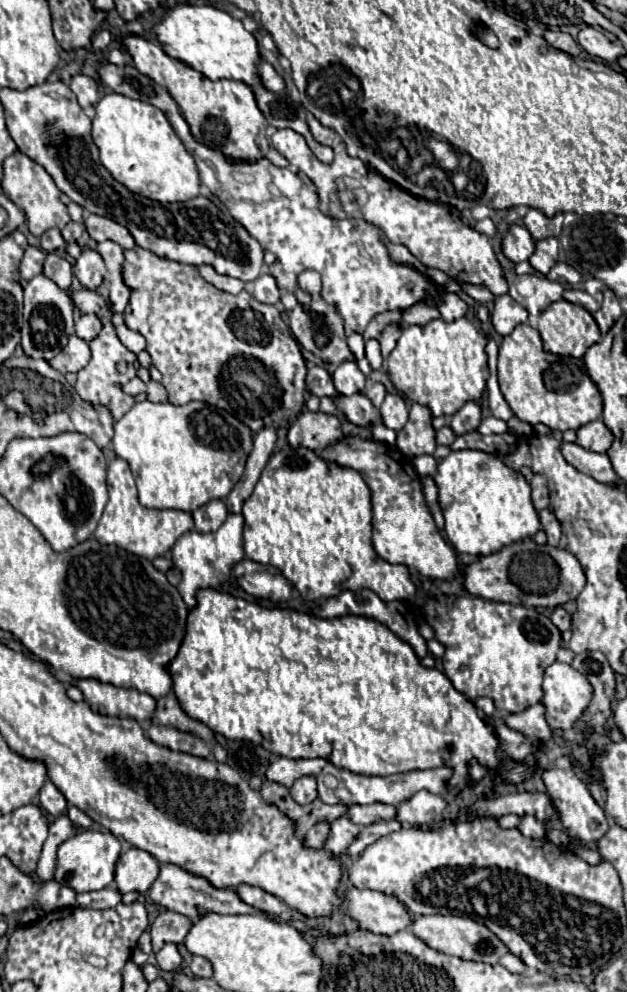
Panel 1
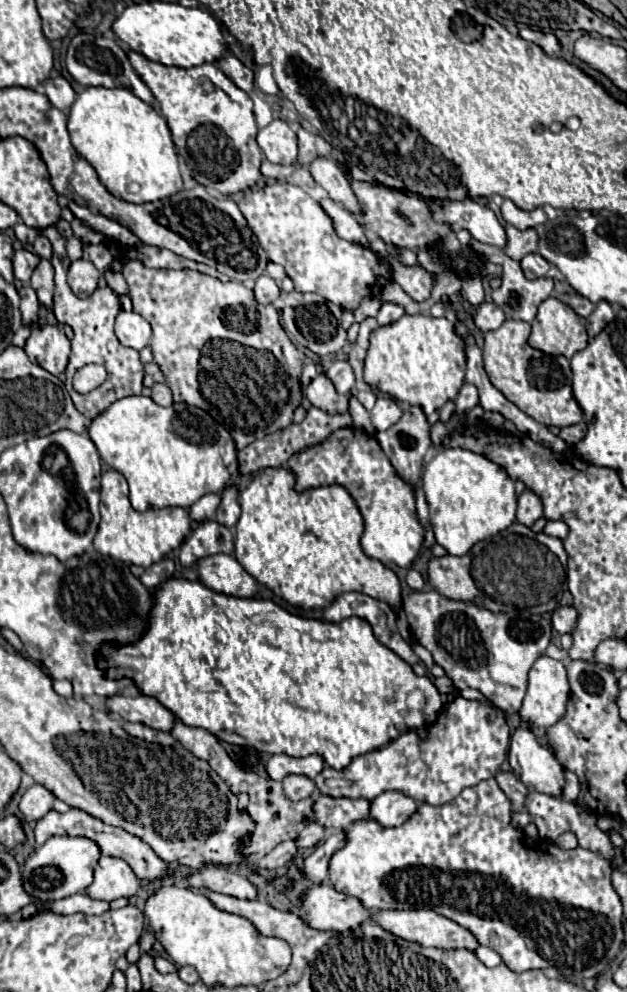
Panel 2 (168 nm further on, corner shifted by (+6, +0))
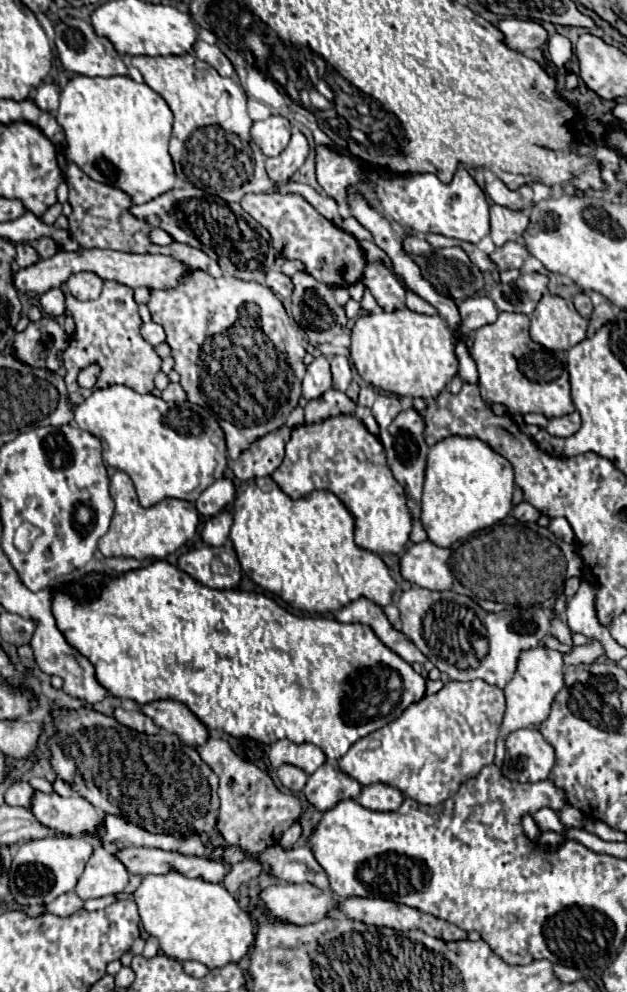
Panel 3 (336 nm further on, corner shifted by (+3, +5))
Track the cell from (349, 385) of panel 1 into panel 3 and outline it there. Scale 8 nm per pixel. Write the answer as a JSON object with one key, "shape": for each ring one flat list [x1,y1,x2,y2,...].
{"shape":[[333,356,331,358,331,372,333,372,333,386,341,392,347,390,351,382,351,364,347,356]]}

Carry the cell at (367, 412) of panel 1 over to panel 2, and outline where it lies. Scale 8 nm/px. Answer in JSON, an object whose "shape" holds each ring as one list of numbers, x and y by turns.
{"shape":[[318,373,310,385,306,387,306,399,328,413,346,413,348,411,348,395,336,393,334,385,324,373]]}

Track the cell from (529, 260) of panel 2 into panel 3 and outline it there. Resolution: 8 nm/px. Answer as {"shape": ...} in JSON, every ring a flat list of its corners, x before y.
{"shape":[[507,242,505,246,497,248,491,254,491,260,497,264,499,270,509,270,509,268,521,268,523,262,529,258,529,250,523,244,517,242]]}

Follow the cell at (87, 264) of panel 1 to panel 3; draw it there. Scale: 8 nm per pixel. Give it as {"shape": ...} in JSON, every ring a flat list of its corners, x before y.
{"shape":[[89,272,73,274,73,278,69,278,69,282,65,282,65,290,71,292,79,300,97,298,101,294,101,288,103,288,103,280,97,278,97,274,89,274]]}

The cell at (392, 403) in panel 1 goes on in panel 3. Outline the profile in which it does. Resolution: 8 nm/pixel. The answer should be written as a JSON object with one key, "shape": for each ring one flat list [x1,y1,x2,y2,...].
{"shape":[[379,394,371,410,373,410,373,416,375,416,377,424,381,428,387,428,403,408,401,408,399,398,395,394]]}

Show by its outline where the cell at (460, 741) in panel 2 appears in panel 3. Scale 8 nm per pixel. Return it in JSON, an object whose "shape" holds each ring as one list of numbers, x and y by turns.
{"shape":[[447,682,443,690,437,694,425,696,421,702,409,706,405,714,393,720,389,726,375,730,373,734,357,740,349,752,337,762,339,770,347,776,355,778,361,786,369,786,375,782,383,782,399,788,405,796,427,804,437,806,453,796,463,782,477,776,483,766,493,764,495,758,495,742,501,730,505,714,505,694,497,686,489,686,487,682]]}

